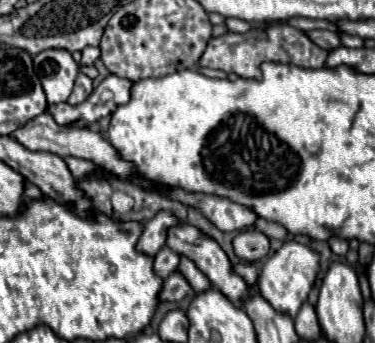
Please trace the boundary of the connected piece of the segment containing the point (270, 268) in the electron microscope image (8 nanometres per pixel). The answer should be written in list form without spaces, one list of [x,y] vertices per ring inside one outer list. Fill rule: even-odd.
[[[285,241],[283,247],[271,259],[267,259],[265,265],[261,267],[259,281],[257,281],[259,295],[275,311],[285,313],[289,317],[295,317],[301,303],[307,299],[311,285],[317,279],[317,273],[319,273],[319,255],[313,249],[309,249],[307,245],[301,245],[297,241]]]

